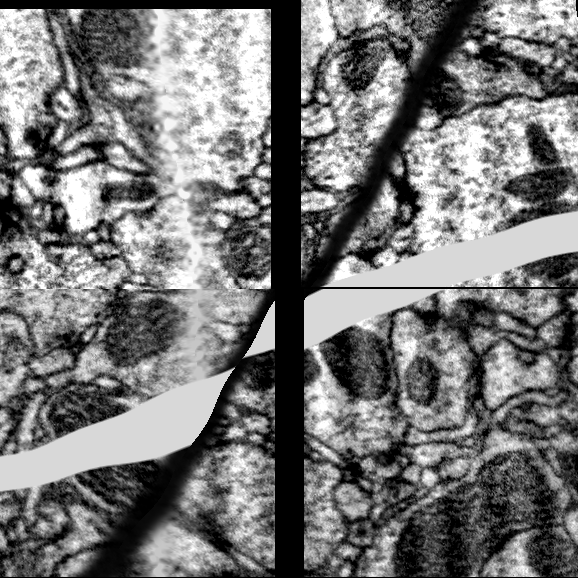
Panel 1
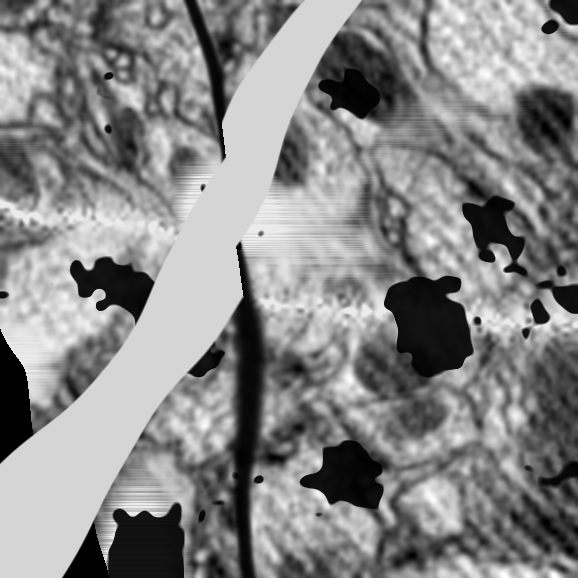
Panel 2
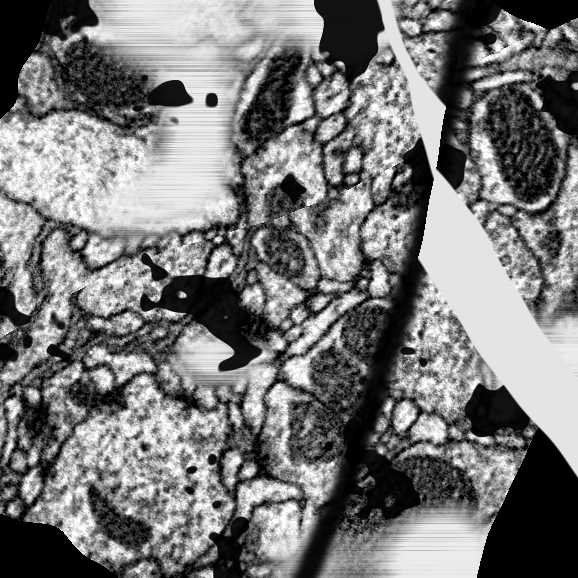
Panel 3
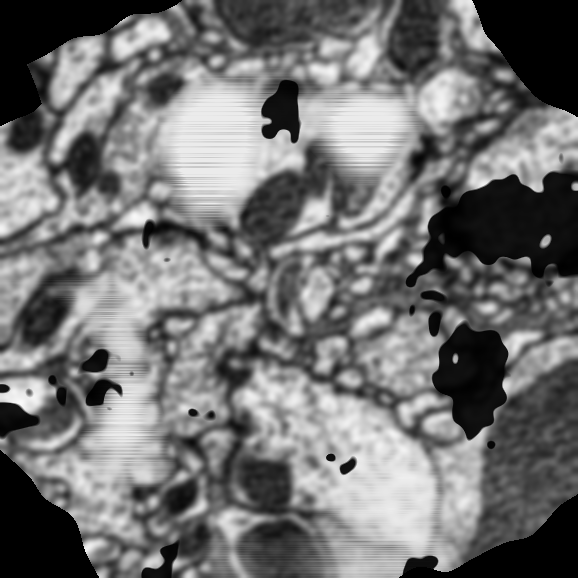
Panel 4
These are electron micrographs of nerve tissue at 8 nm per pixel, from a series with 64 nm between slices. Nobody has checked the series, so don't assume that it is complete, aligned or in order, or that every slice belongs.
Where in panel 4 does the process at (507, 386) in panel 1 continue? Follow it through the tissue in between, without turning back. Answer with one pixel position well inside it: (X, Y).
(436, 104)

